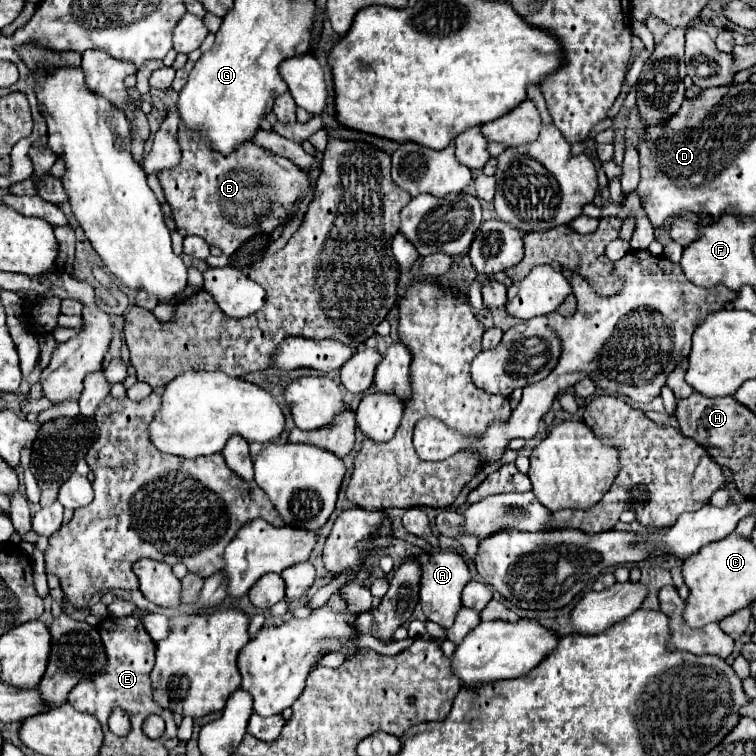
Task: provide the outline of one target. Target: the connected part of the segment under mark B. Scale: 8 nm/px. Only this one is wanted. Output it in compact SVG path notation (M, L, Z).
M180 126L178 144L182 150L180 164L158 172L166 200L172 206L176 228L182 236L196 234L204 238L228 256L248 238L270 234L286 216L292 216L310 184L310 176L290 160L250 142L222 156L200 136Z

